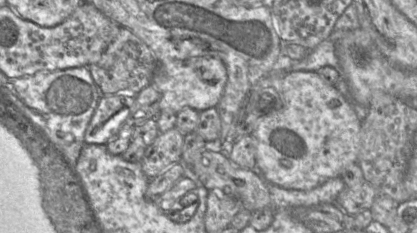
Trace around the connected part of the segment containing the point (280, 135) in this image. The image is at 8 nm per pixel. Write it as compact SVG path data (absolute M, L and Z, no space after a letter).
M290 71L281 78L280 89L277 91L281 98L281 107L274 108L260 117L256 128L251 133L257 140L256 170L265 181L271 182L286 189L311 190L330 178L341 177L342 172L354 162L357 162L360 146L360 131L362 121L358 118L351 104L339 92L335 85L328 83L317 71Z

